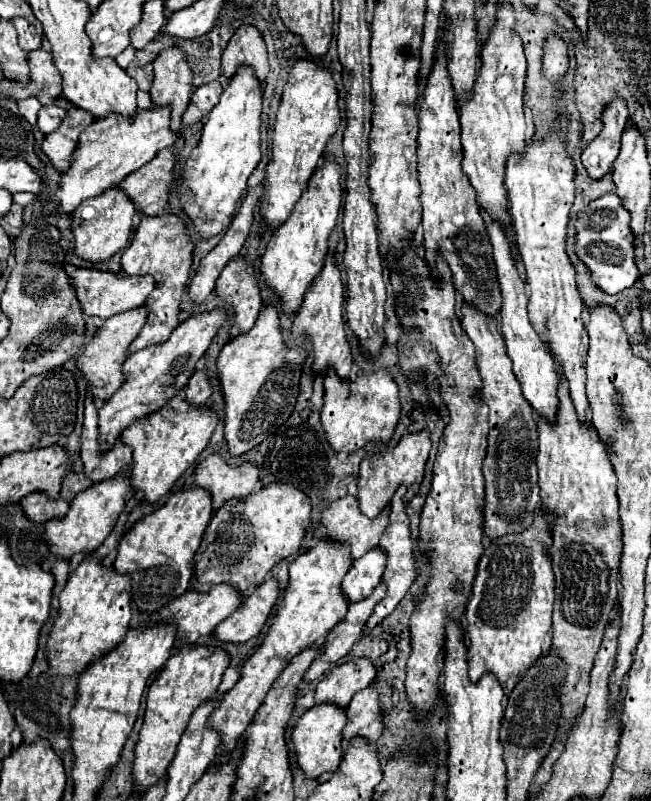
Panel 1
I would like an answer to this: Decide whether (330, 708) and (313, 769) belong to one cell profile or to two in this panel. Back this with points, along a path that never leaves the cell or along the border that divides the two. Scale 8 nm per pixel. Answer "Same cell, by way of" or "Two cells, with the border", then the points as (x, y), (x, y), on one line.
Same cell, by way of (312, 768)

